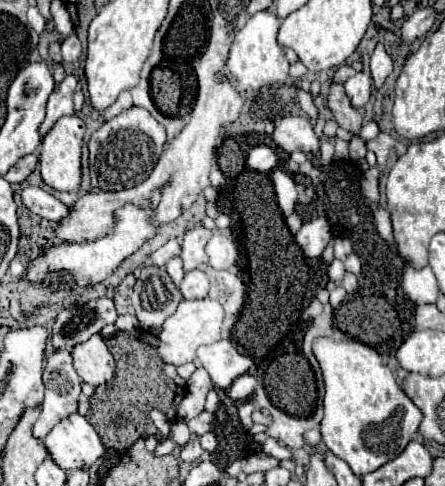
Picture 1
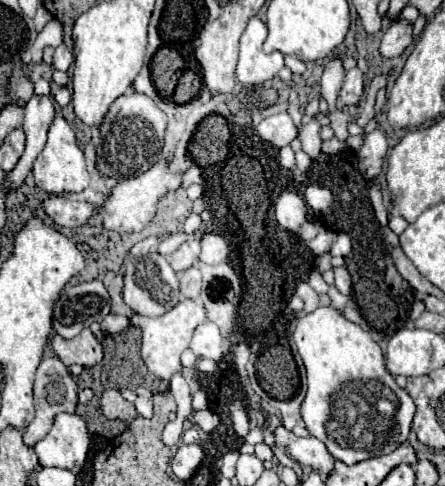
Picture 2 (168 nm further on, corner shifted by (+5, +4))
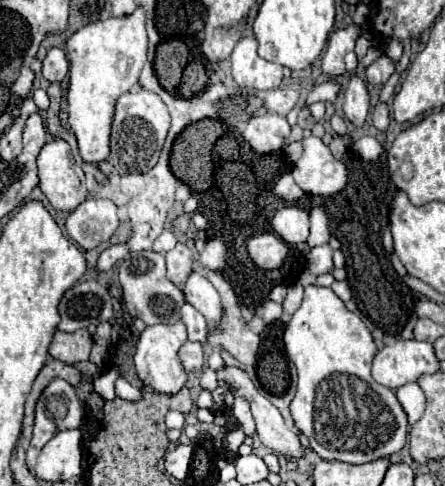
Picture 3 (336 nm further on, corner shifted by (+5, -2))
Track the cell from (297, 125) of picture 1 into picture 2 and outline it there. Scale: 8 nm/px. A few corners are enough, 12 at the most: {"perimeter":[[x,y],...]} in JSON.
{"perimeter":[[288,112],[264,118],[256,132],[278,148],[298,138]]}

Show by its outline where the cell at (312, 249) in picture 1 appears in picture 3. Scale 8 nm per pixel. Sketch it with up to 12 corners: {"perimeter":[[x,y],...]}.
{"perimeter":[[312,248],[306,264],[314,276],[332,272],[332,248]]}

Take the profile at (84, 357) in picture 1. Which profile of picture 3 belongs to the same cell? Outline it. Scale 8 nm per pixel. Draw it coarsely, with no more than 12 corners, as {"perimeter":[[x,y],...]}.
{"perimeter":[[86,328],[56,330],[48,352],[66,364],[88,360],[92,338]]}

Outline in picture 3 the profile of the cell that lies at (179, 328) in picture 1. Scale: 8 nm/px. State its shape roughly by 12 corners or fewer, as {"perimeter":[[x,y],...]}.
{"perimeter":[[146,326],[134,354],[144,386],[176,394],[188,374],[186,326]]}

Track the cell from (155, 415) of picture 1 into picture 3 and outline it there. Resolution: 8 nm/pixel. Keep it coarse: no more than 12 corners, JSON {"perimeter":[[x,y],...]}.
{"perimeter":[[112,366],[108,372],[94,380],[94,390],[106,398],[116,398],[114,380],[118,368]]}

